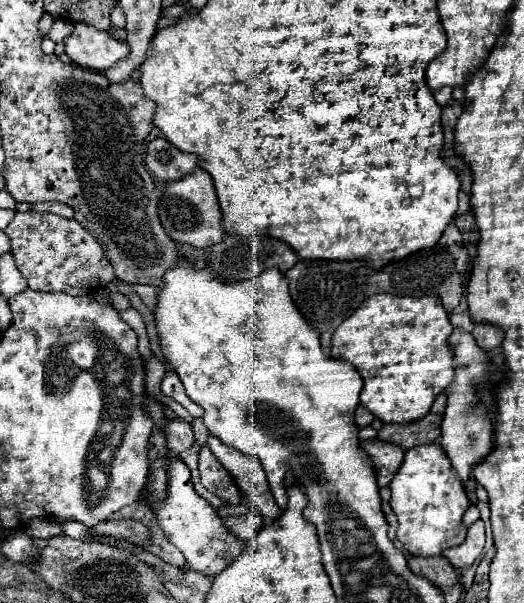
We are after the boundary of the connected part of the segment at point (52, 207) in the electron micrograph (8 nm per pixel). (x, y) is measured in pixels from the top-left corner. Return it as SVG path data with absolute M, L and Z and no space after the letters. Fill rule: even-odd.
M58 201L34 203L34 205L32 205L32 211L48 211L48 213L56 213L56 215L60 215L60 217L68 217L68 219L72 219L72 215L74 215L72 207L68 207L68 205L64 205L64 203L58 203Z

